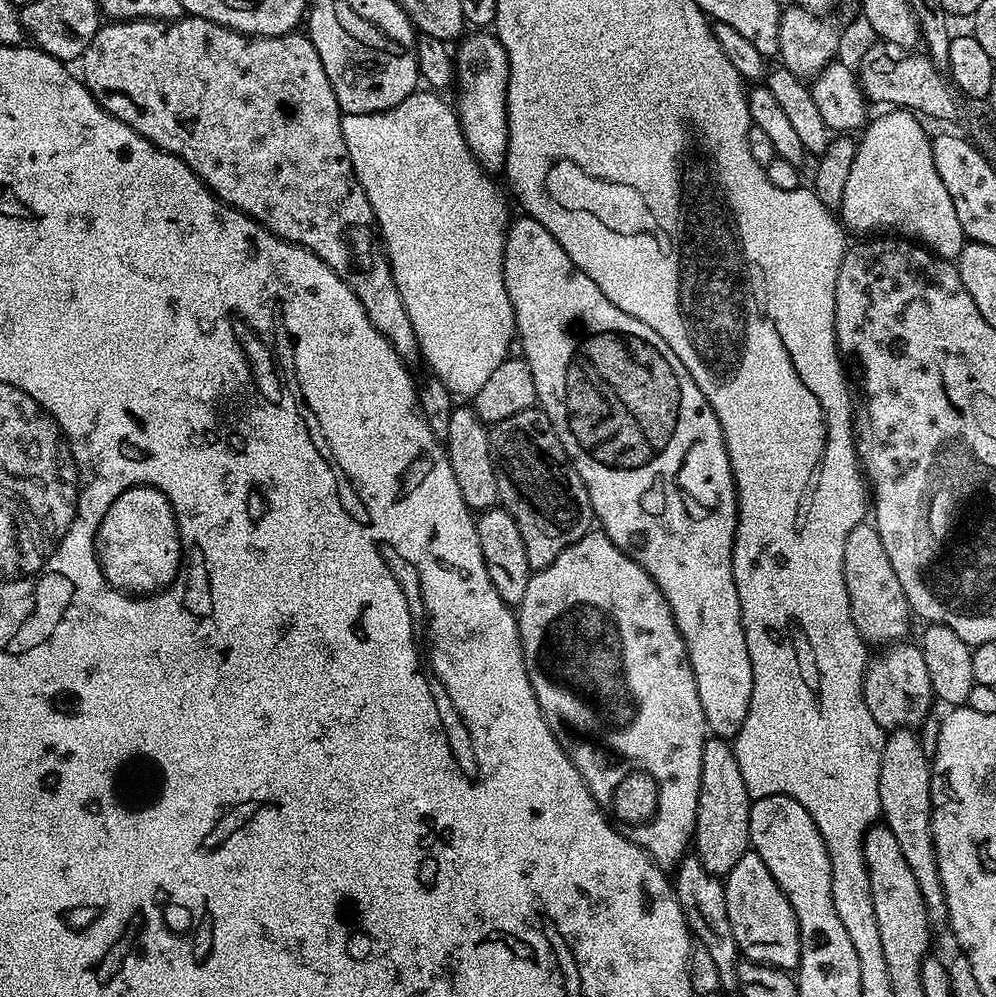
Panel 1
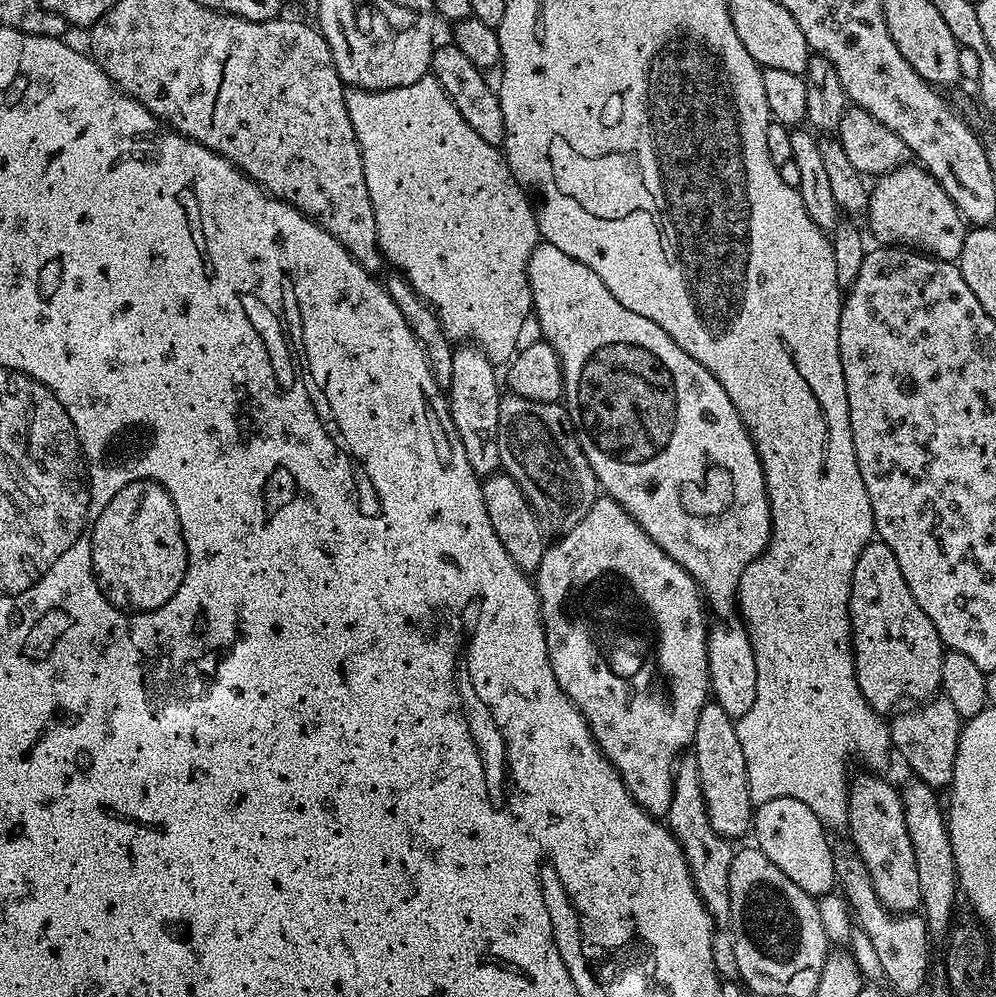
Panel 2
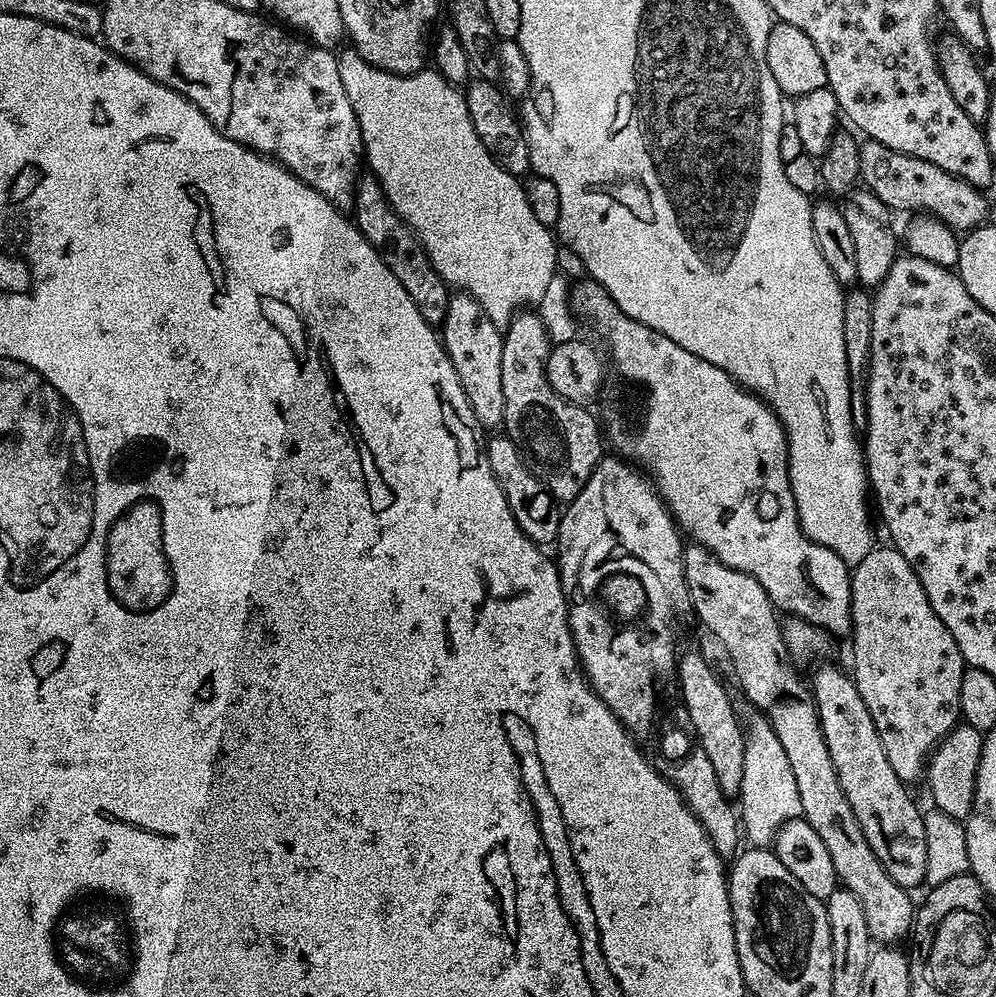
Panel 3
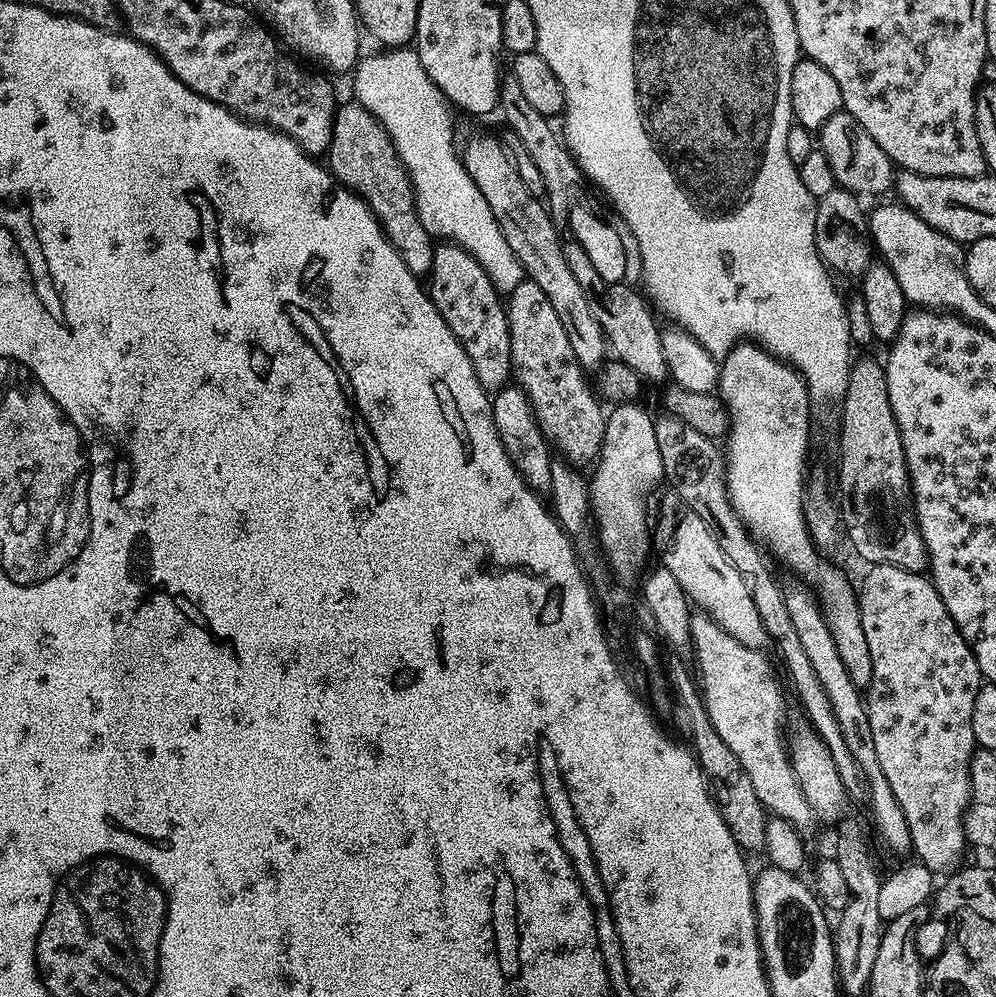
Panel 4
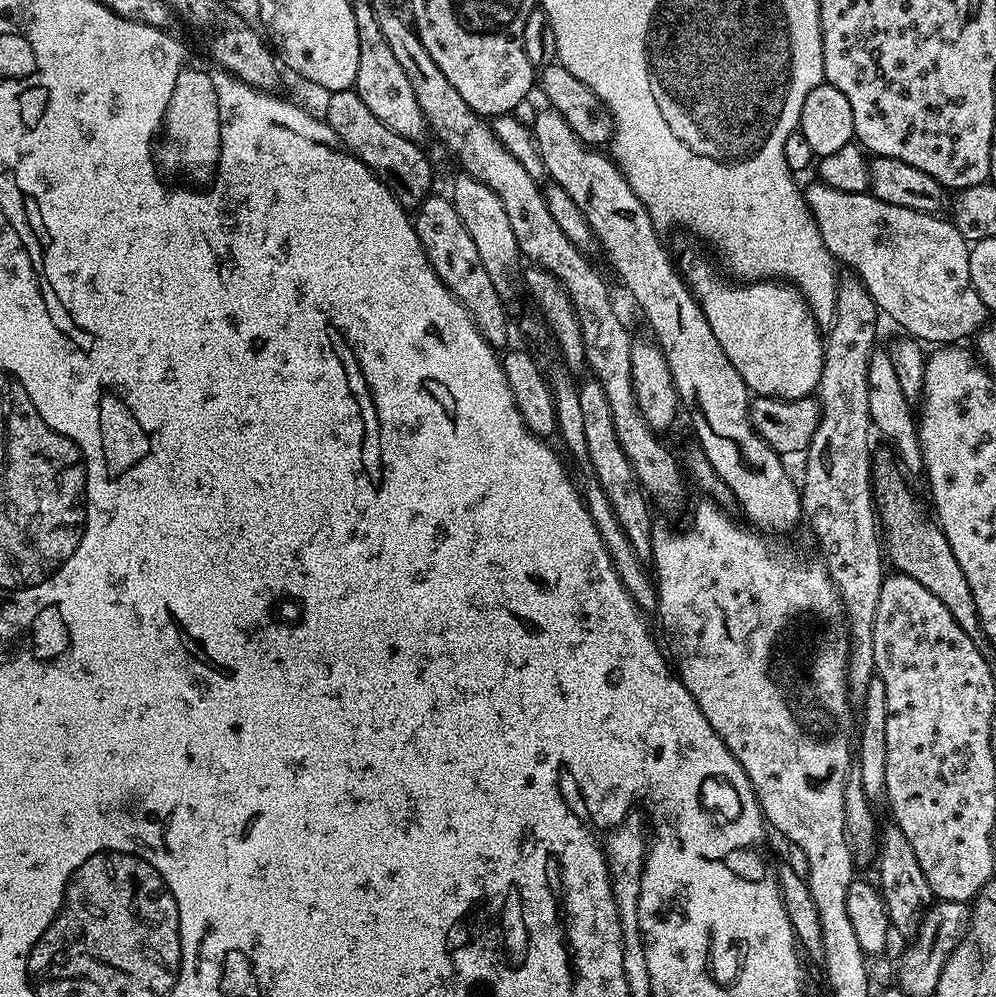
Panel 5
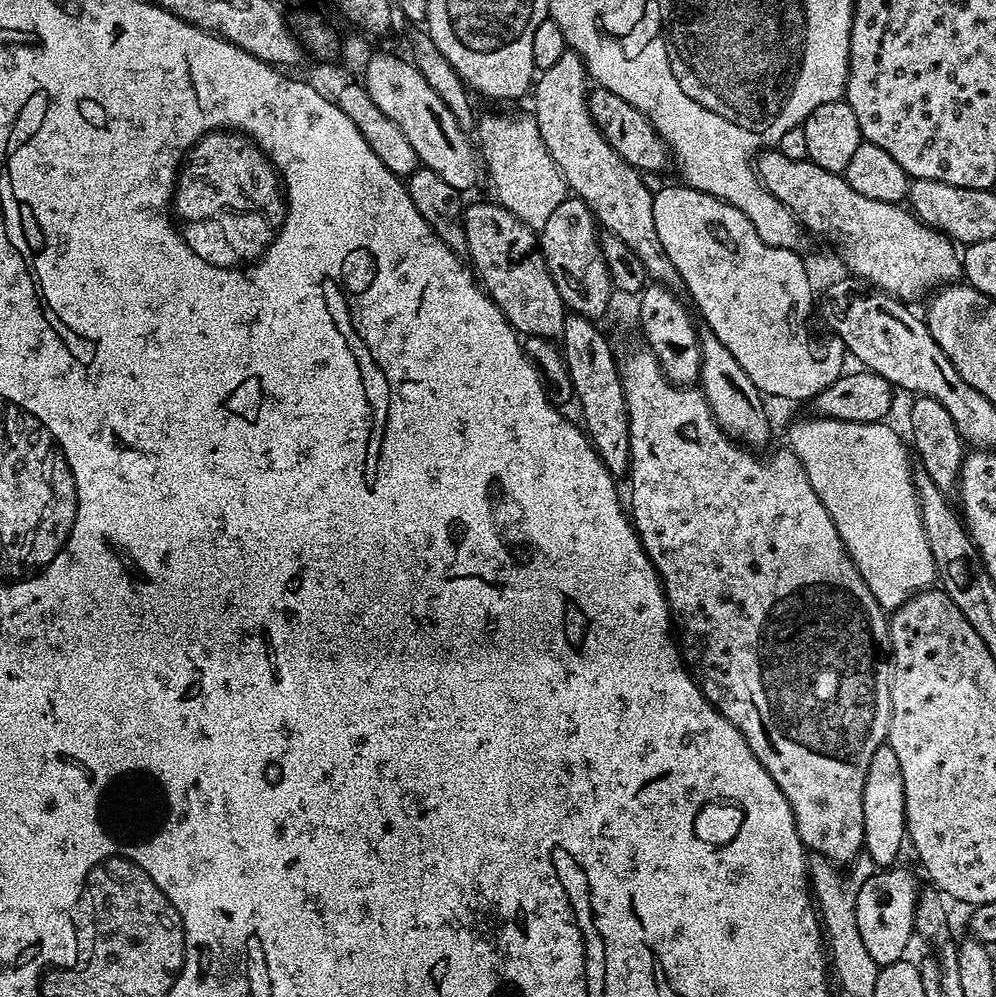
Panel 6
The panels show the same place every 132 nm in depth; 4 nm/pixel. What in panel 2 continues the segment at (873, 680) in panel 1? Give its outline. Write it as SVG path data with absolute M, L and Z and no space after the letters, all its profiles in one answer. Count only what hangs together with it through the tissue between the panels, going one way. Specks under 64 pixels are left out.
M942 694L933 695L925 704L928 705L913 716L893 715L893 720L890 720L890 735L893 749L897 753L900 751L901 758L916 771L913 772L915 779L940 790L943 789L943 784L945 787L952 783L952 767L956 762L962 717L958 710L954 710L954 702L950 702L950 698Z

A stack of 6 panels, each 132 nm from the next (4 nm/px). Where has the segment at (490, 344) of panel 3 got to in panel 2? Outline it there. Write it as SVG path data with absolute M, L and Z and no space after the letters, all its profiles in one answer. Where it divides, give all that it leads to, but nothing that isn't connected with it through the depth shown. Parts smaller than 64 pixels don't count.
M460 346L453 351L454 374L450 378L450 386L446 390L449 405L452 409L452 421L456 427L458 438L462 442L462 450L466 450L466 462L475 470L476 475L487 478L500 468L498 454L498 410L502 395L501 381L496 381L497 369L491 360L479 349L472 346Z

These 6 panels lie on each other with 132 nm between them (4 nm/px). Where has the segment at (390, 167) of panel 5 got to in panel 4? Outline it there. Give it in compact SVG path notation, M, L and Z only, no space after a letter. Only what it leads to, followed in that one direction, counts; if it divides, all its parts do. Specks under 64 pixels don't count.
M349 102L337 107L326 153L326 167L339 184L364 199L373 218L380 223L380 229L394 250L398 250L409 270L417 278L427 277L434 262L434 237L428 233L426 226L422 226L422 218L418 218L416 195L408 172L394 150L394 142L390 142L390 134L386 134L382 122L378 122L366 106Z

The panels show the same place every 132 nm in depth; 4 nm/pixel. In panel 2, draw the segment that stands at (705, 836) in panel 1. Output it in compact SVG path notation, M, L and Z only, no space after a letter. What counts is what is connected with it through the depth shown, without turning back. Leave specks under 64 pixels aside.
M718 703L704 704L698 714L698 726L691 747L697 758L710 826L725 838L744 836L747 832L749 835L754 824L754 805L748 789L746 758L742 758L742 742L738 742L734 717L726 714Z

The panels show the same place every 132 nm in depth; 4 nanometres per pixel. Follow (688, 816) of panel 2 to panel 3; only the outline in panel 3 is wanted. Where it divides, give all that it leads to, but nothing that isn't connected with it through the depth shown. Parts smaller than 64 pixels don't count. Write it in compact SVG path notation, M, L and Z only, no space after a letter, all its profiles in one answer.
M694 744L683 758L666 762L663 767L662 774L679 790L684 804L698 818L715 845L716 852L722 857L731 857L737 851L738 838L740 839L740 820L735 809L730 806L731 801L718 786L714 766L711 765L706 750Z

